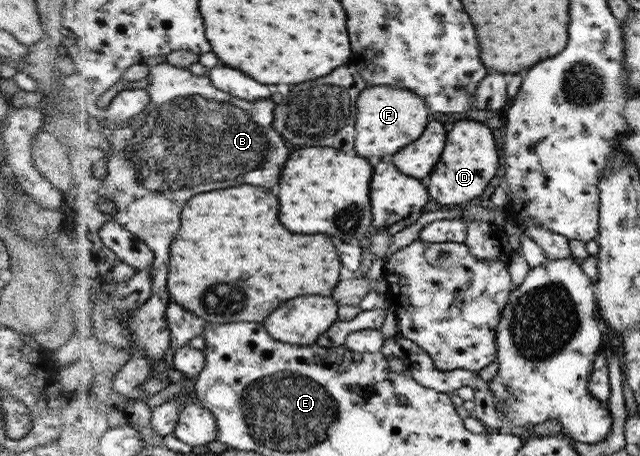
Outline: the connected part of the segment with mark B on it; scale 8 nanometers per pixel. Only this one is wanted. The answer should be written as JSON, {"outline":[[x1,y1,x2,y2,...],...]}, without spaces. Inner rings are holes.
{"outline":[[168,61,152,67,149,75,141,81,128,83,121,80,110,91,101,97,82,97,76,105,78,109,90,109,89,123,96,130,101,130,111,141,110,149,101,147,79,147,79,145,64,145,68,147,71,172,76,182,66,193,66,205,80,200,80,213,98,211,101,197,113,197,117,205,116,221,132,234,144,240,154,251,156,261,153,269,153,296,146,304,125,317,129,331,141,351,145,351,155,361,153,375,161,375,171,382,179,380,176,371,168,369,166,355,173,347,173,334,169,326,169,307,174,299,169,290,170,259,172,259,172,243,176,241,178,231,182,229,182,211,184,205,198,193,208,193,216,189,228,189,238,185,262,185,276,187,280,185,280,167,286,169,290,159,290,149,285,137,277,130,277,114,274,113,274,101,248,101,246,98,234,96,218,88,209,75,196,75,191,68,176,67],[127,90,146,90,152,96,151,105,143,114,137,115,129,128,111,130,103,127,96,114,97,108,107,108,114,100]]}

